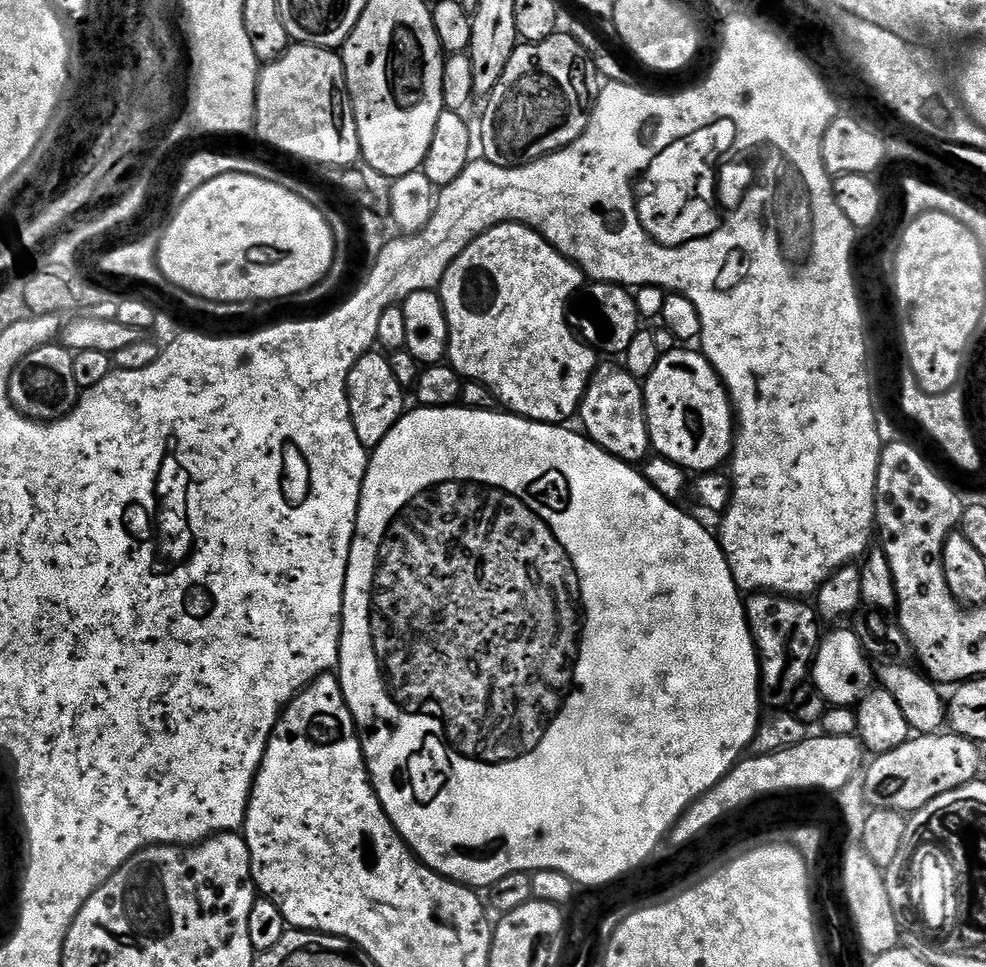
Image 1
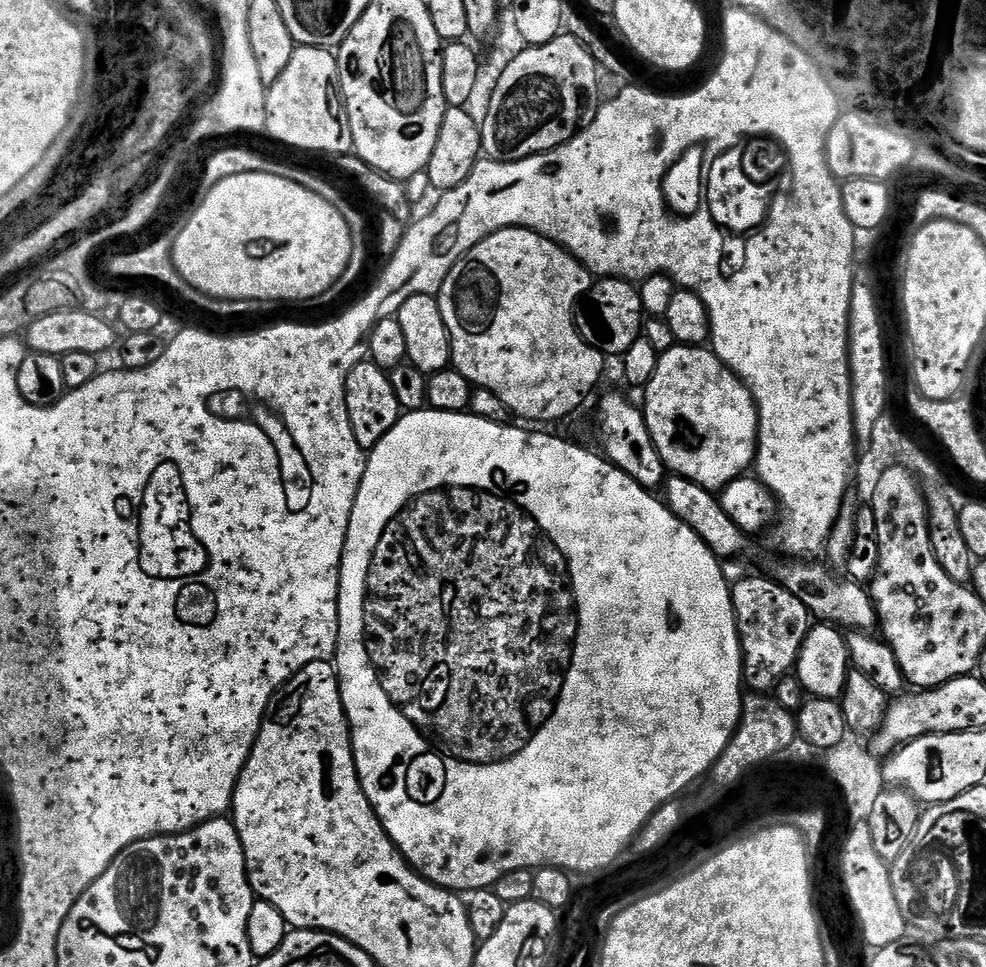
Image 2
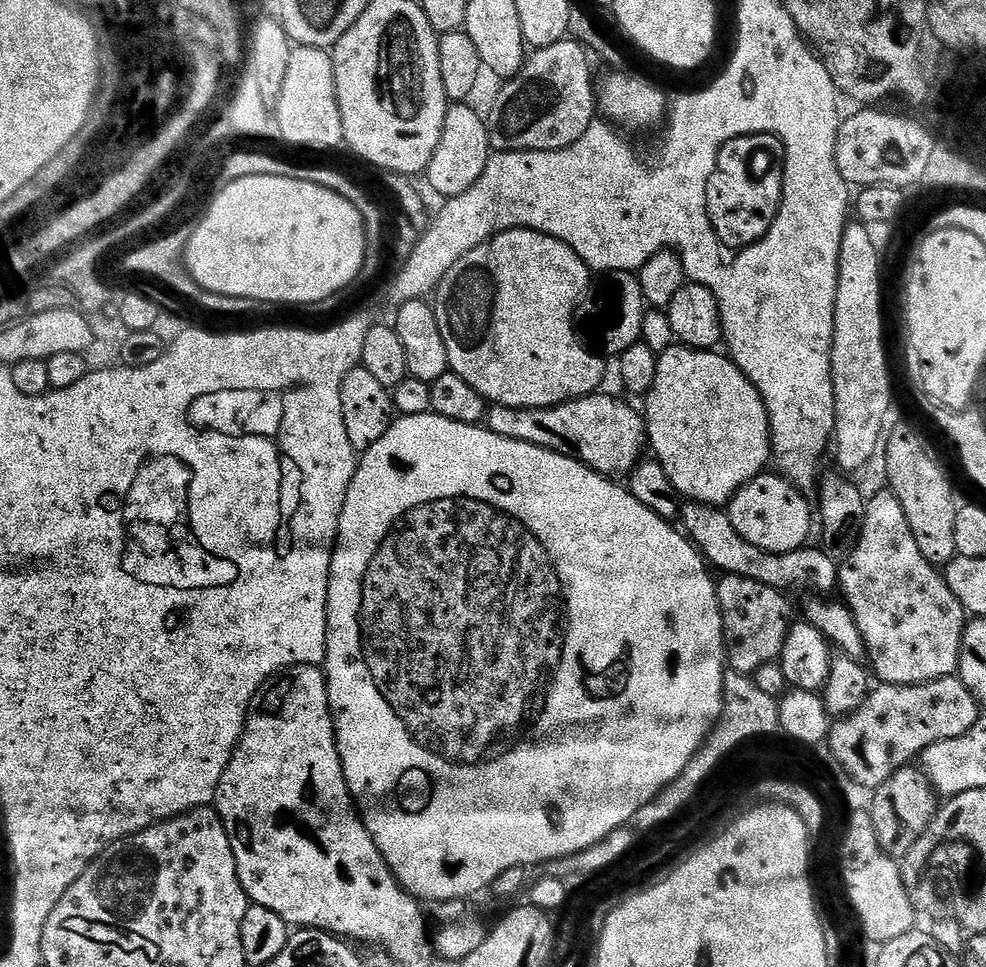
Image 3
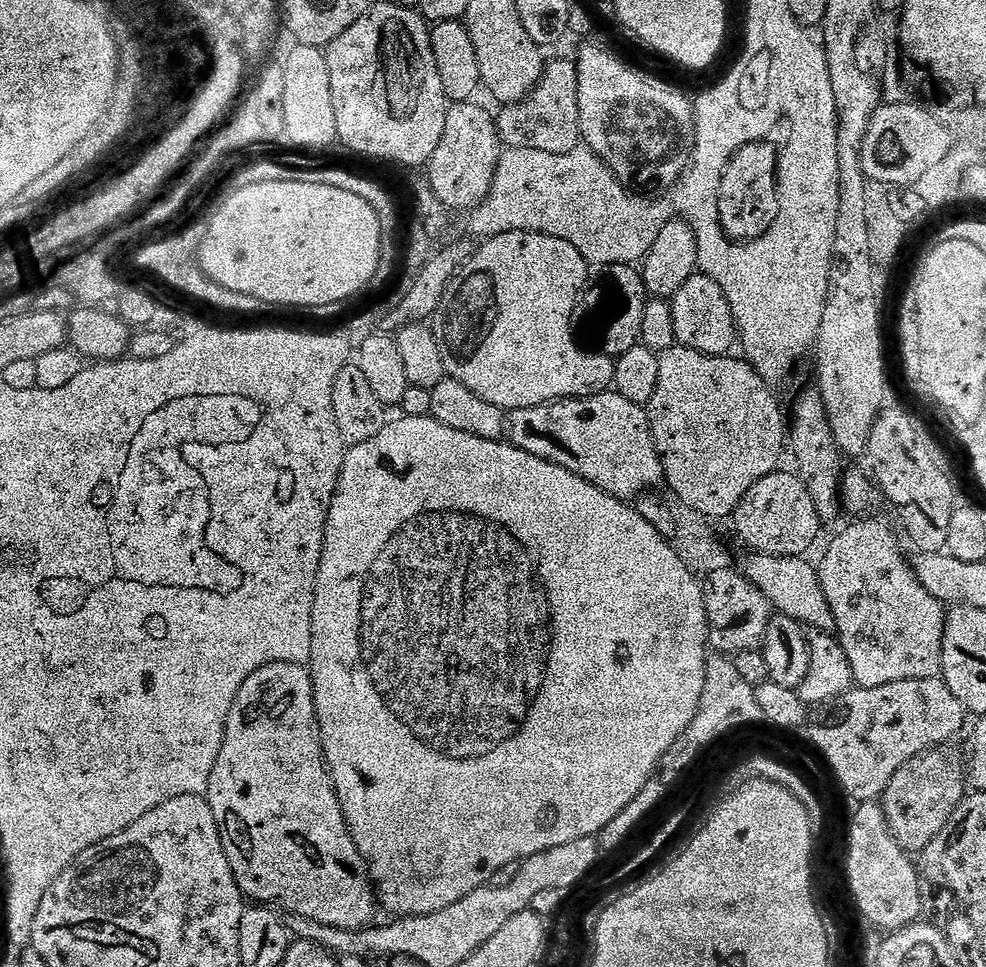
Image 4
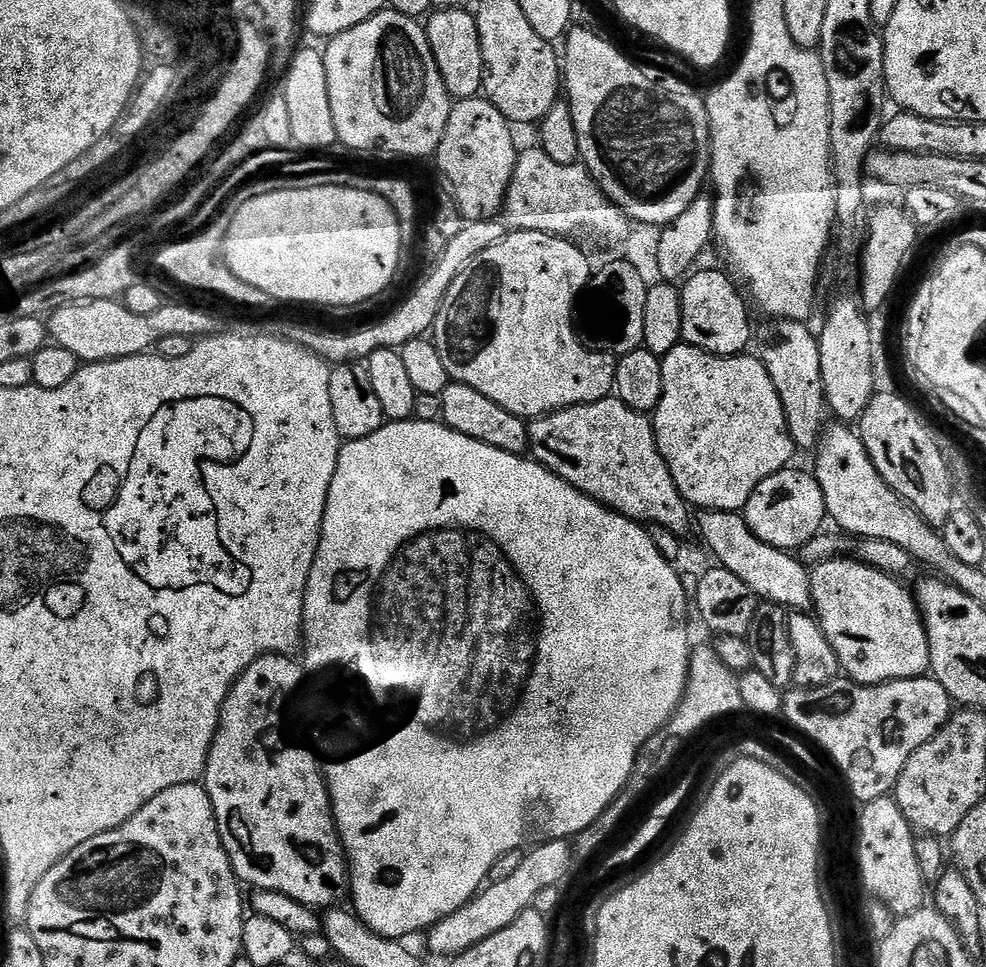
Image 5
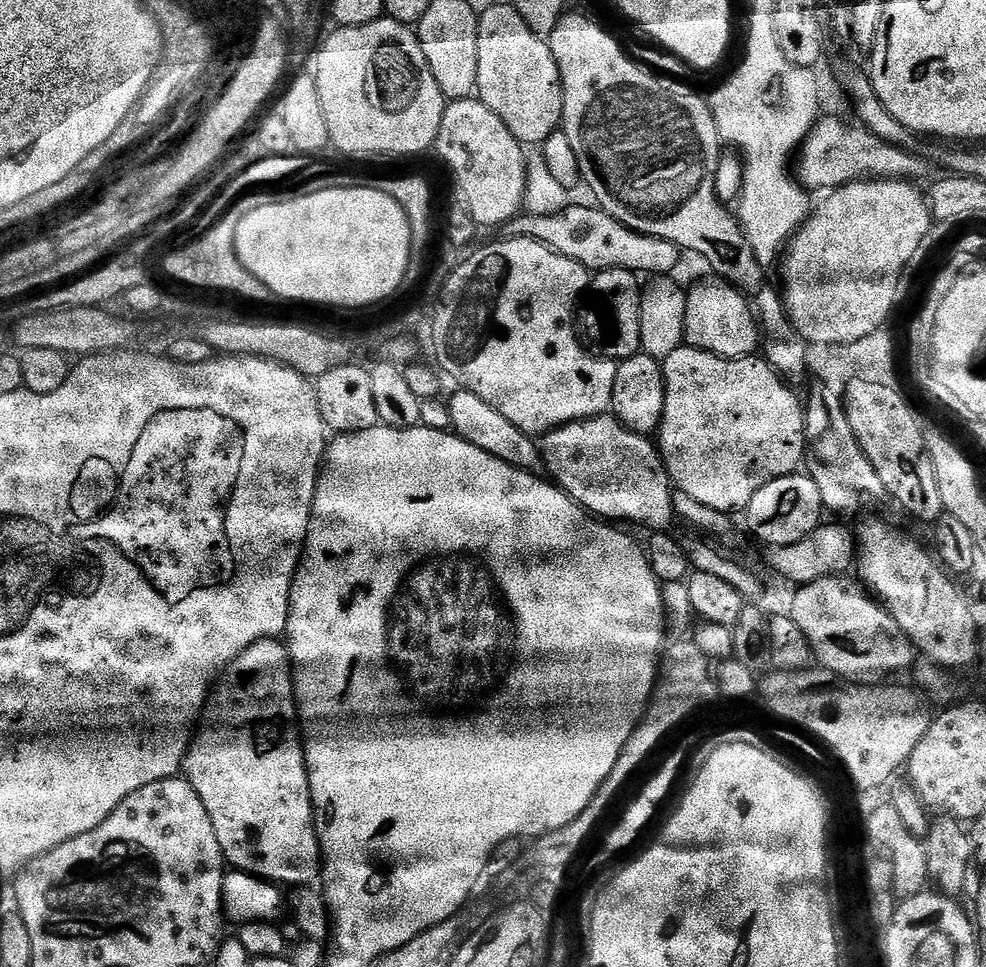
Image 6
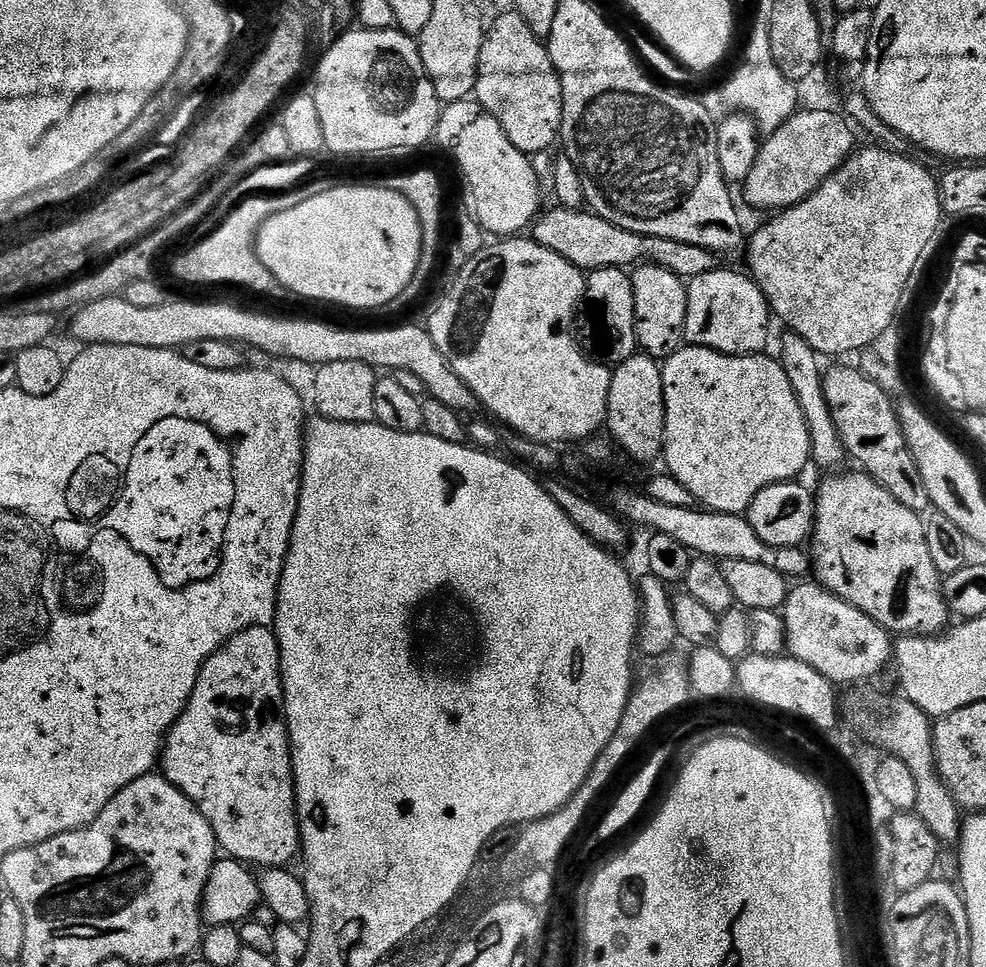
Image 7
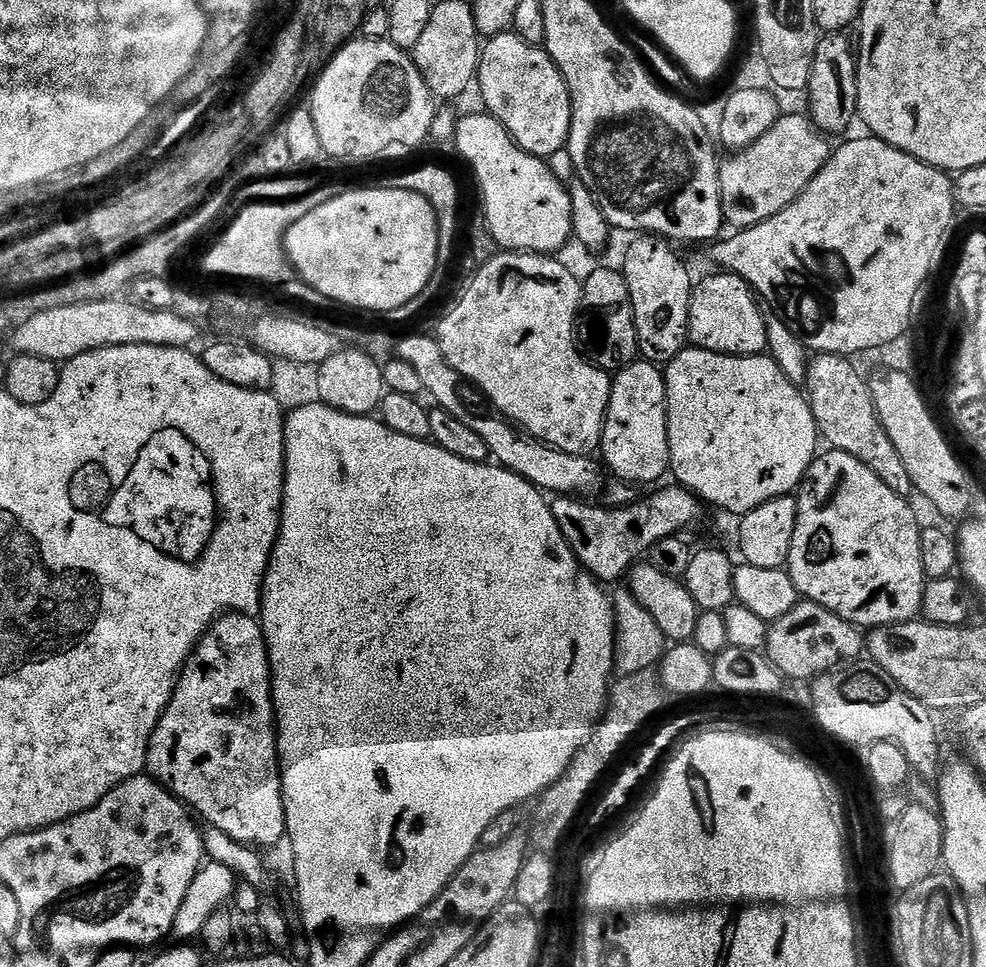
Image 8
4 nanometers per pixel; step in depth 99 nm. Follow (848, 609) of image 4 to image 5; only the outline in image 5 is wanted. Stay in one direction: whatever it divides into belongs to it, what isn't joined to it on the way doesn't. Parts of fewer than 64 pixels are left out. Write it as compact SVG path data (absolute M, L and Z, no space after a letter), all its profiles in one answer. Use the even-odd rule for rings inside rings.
M837 558L827 560L821 564L815 565L811 569L812 577L812 608L816 620L822 626L822 634L826 634L830 646L834 646L834 654L838 654L838 662L843 675L847 679L854 680L858 684L884 684L888 680L913 680L916 676L923 676L929 671L930 650L928 649L928 635L924 629L924 618L920 614L920 607L916 605L915 595L903 588L901 581L894 576L888 576L882 570L871 568L868 564L862 563L855 558Z

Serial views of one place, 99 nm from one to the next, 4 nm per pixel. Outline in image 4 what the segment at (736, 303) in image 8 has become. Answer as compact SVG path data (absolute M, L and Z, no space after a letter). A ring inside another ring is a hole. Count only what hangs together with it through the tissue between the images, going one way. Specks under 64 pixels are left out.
M695 274L683 283L670 303L674 314L674 334L679 347L698 350L698 354L707 356L726 356L737 347L734 314L730 310L730 302L726 302L726 294L722 294L722 286L718 286L714 278Z

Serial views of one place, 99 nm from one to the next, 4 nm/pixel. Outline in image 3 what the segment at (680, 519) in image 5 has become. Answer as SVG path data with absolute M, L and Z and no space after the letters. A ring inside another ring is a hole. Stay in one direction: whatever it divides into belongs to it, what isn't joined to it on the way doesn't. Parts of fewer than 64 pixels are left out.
M600 395L568 400L553 408L507 408L494 404L486 413L486 426L502 438L549 448L582 461L598 474L624 478L645 455L648 428L643 415L637 409L635 412L626 401Z

